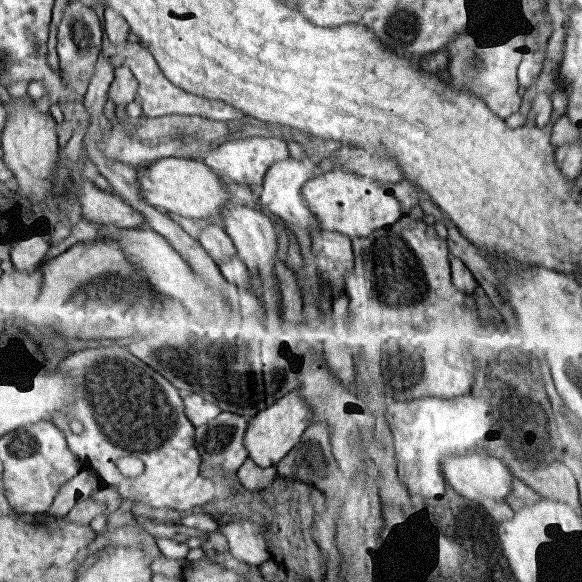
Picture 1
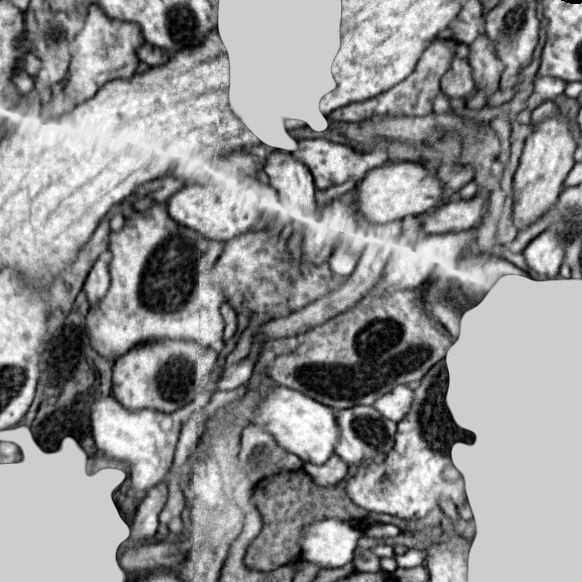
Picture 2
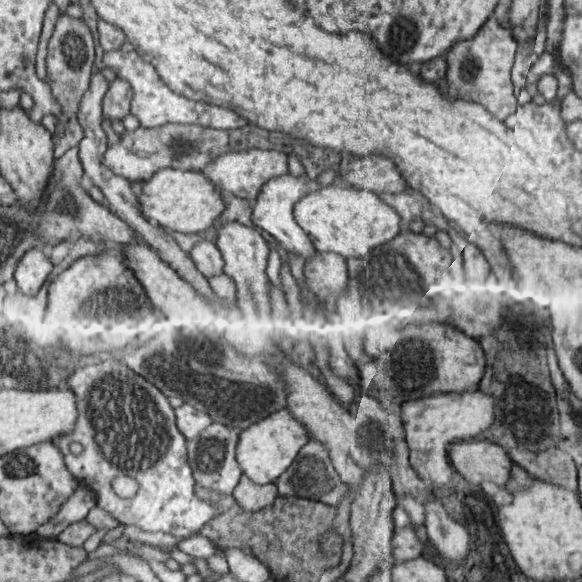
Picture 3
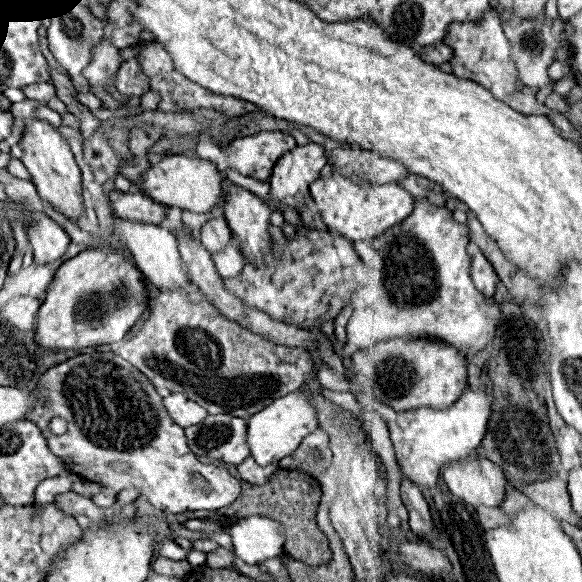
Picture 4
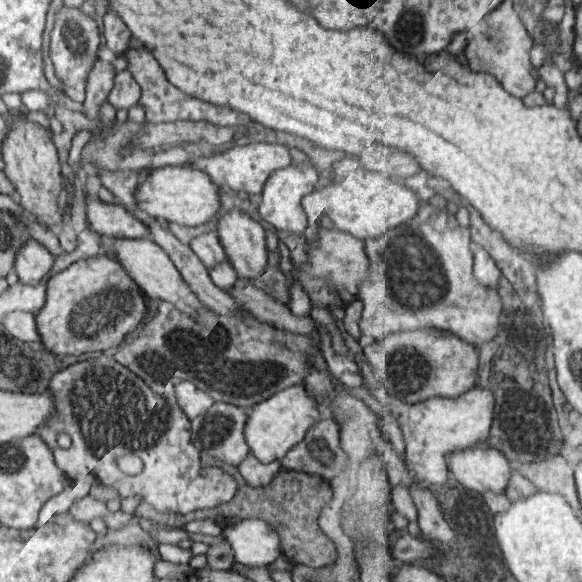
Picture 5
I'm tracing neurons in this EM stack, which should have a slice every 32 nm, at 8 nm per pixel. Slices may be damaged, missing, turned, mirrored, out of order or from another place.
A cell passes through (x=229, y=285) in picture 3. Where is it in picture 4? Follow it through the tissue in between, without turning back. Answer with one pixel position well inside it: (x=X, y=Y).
(x=228, y=260)

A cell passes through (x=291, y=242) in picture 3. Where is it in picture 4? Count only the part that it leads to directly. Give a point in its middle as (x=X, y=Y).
(x=299, y=168)

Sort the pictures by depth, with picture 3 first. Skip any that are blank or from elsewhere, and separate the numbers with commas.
3, 1, 5, 2, 4

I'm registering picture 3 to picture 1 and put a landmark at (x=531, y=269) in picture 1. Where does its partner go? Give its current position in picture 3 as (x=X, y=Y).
(x=549, y=246)

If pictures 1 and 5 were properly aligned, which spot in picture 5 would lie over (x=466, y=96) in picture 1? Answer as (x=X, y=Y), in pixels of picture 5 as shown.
(x=482, y=79)

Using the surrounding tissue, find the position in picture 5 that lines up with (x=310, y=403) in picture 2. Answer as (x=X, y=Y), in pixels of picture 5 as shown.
(x=273, y=400)

